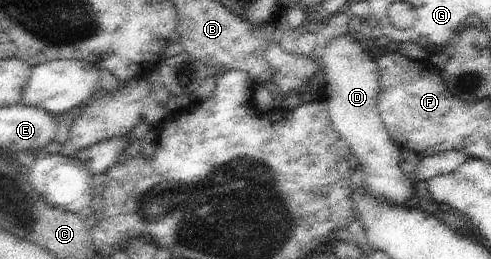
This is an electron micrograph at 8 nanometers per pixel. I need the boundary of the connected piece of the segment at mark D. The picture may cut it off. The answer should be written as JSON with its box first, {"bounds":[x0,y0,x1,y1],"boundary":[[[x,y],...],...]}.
{"bounds":[321,35,411,205],"boundary":[[[350,35],[333,38],[325,48],[325,72],[321,94],[325,98],[332,126],[349,146],[350,154],[355,154],[363,168],[364,190],[373,199],[405,205],[410,203],[411,175],[400,166],[401,149],[389,137],[378,112],[380,94],[380,69],[376,62],[376,52],[368,42],[352,40]]]}

